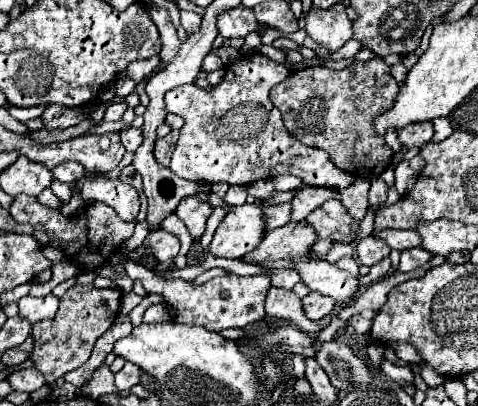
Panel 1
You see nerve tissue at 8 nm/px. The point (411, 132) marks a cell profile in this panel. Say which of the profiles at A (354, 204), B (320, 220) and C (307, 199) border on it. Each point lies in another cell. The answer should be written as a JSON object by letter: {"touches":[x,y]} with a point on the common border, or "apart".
{"A":"apart","B":"apart","C":"apart"}

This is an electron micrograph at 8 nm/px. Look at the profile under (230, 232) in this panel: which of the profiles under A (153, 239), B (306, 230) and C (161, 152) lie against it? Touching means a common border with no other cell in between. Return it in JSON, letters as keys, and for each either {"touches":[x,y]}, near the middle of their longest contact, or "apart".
{"A":"apart","B":{"touches":[256,245]},"C":"apart"}

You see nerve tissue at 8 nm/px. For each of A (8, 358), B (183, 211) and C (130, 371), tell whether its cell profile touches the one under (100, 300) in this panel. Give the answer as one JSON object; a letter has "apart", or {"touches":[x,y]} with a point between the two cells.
{"A":{"touches":[32,346]},"B":"apart","C":"apart"}

